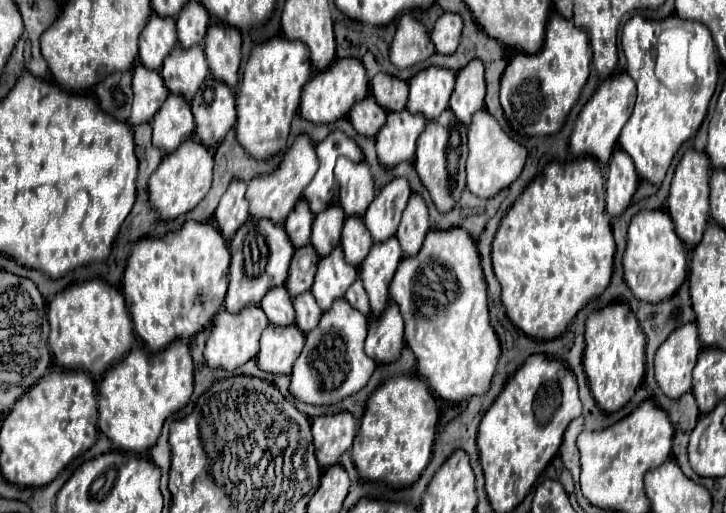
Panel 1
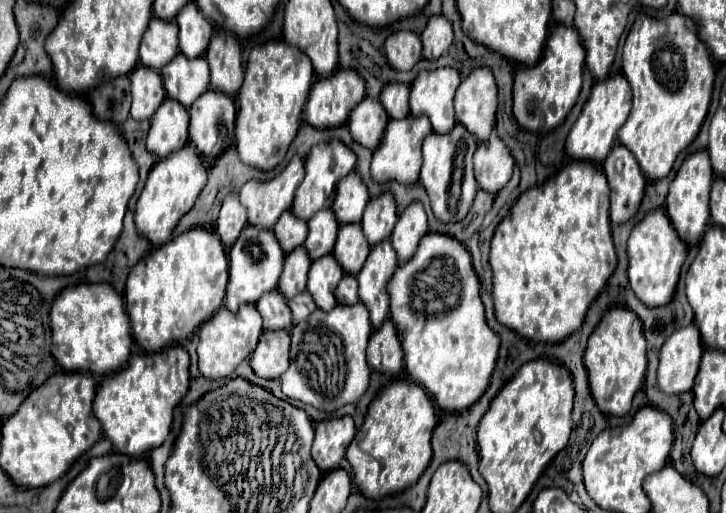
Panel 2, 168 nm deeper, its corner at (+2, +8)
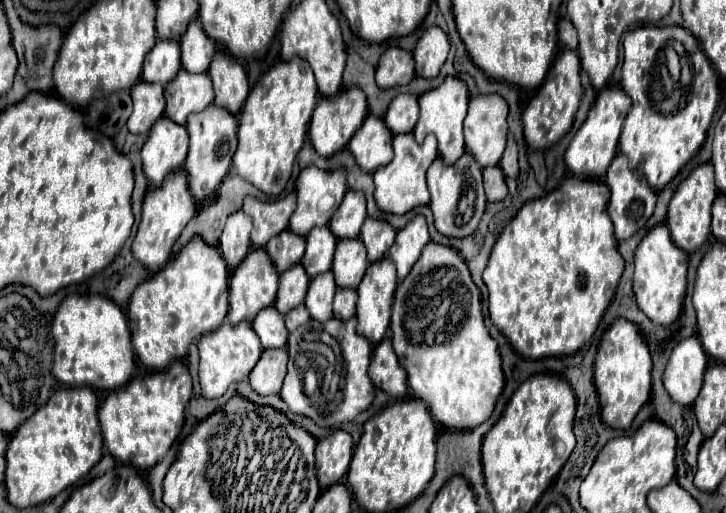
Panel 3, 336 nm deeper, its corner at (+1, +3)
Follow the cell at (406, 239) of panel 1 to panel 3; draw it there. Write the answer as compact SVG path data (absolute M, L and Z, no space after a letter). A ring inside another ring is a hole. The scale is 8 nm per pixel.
M417 215L407 223L405 229L397 231L397 239L389 249L389 257L397 265L399 281L403 281L403 277L409 275L409 271L413 269L413 265L421 255L421 249L427 243L429 243L429 233L423 215Z

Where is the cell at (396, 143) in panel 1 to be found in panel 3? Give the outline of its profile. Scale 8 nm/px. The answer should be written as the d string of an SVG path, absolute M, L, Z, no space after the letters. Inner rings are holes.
M411 133L405 135L395 135L393 137L393 149L395 157L389 165L379 167L373 173L375 179L375 201L381 211L395 213L395 215L405 215L407 211L419 207L419 205L429 205L429 189L427 189L427 169L429 165L439 157L437 151L437 139L435 135L427 135L425 143L419 145Z

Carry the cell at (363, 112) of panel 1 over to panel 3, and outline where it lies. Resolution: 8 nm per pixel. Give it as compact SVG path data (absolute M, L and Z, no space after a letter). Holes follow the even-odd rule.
M369 115L367 121L359 127L359 133L349 141L349 151L353 153L357 165L363 171L373 173L375 169L387 165L393 157L391 149L391 131L383 125L383 119Z

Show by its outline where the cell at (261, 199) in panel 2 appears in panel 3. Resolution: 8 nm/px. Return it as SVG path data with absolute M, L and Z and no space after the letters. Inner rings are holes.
M295 193L273 203L247 197L247 201L243 203L243 211L253 219L253 231L251 231L253 245L265 247L265 243L271 237L287 229L289 217L295 211Z

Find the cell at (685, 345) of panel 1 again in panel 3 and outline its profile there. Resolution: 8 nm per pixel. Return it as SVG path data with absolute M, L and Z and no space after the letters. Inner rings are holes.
M697 335L687 337L679 341L679 345L675 345L667 369L663 373L665 389L675 403L693 405L701 391L707 363L707 353L703 351L703 345Z

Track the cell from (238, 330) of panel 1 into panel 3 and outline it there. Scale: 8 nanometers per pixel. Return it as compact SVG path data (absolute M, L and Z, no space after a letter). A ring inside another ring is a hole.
M249 321L235 327L223 323L219 329L203 335L197 347L199 347L199 383L205 399L219 399L225 395L231 383L239 383L247 379L263 353L261 341L257 333L251 329Z

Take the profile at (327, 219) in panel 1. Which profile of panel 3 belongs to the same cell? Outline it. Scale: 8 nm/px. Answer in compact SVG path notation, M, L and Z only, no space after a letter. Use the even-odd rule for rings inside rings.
M315 227L307 235L307 251L301 259L301 265L305 267L309 277L317 277L319 273L325 273L331 269L333 253L335 253L337 239L329 233L325 227Z

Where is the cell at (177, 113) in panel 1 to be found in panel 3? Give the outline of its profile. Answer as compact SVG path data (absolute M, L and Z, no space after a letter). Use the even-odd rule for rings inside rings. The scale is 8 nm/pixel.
M161 117L141 149L143 171L153 187L161 187L165 177L183 167L187 157L187 129Z

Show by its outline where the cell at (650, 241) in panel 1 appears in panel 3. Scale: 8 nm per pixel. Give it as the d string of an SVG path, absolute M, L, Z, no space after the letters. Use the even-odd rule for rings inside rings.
M661 223L657 227L653 227L639 243L637 251L635 251L635 275L633 275L633 291L635 291L635 299L639 309L657 325L671 325L679 319L681 307L683 307L683 299L685 299L685 291L687 291L687 253L683 253L683 249L679 249L673 241L671 235L667 233L667 227Z

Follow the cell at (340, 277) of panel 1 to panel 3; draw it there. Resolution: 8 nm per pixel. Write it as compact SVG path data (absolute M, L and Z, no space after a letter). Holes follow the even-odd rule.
M321 273L319 277L311 279L307 297L305 297L305 307L309 309L311 317L315 321L329 321L333 317L333 295L337 291L333 273Z

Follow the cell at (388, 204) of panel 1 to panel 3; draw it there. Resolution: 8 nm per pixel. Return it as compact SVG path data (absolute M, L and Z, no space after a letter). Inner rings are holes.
M367 217L367 221L363 223L363 229L361 229L361 235L359 235L367 249L367 261L369 263L381 261L387 255L389 247L393 245L395 235L397 235L397 231L391 225L387 225L387 221Z

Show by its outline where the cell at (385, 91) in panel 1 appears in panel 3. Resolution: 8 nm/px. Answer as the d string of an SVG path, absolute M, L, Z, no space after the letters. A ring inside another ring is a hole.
M403 93L403 95L397 95L391 105L389 105L389 111L385 115L385 125L389 127L389 131L393 135L399 135L399 133L411 133L417 119L419 119L419 105L417 105L417 95L411 95L411 93Z

